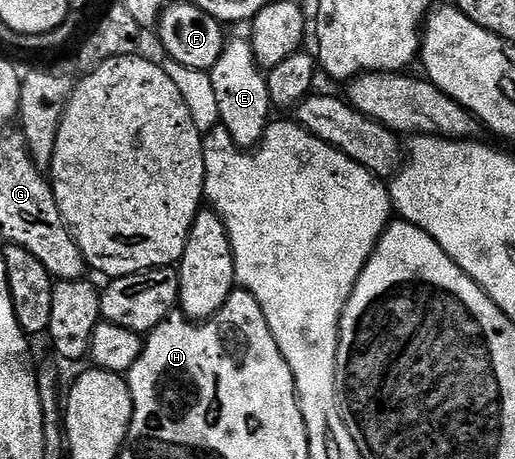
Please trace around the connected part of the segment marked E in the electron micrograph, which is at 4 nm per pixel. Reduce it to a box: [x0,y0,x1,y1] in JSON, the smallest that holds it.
[208,37,274,151]

